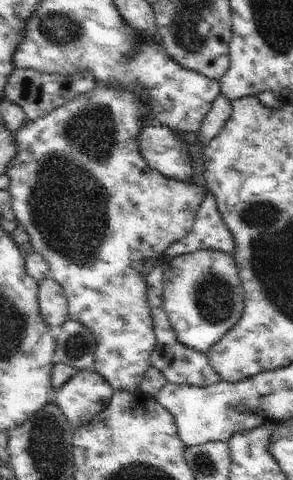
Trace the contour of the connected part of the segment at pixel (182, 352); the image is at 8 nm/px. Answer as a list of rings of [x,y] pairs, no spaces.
[[[160,308],[151,309],[153,330],[155,333],[154,349],[149,357],[149,362],[166,377],[168,384],[188,384],[193,386],[208,387],[222,381],[220,376],[213,371],[207,357],[202,352],[182,345],[170,325],[167,313]]]

